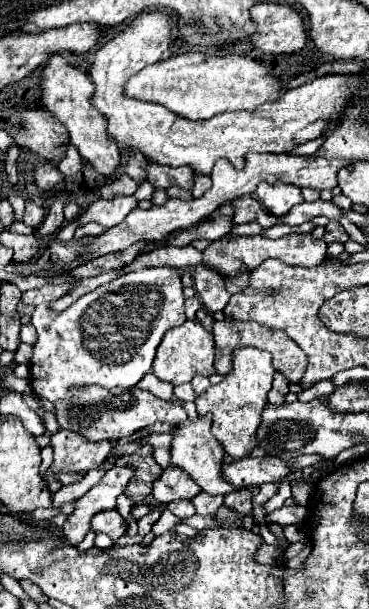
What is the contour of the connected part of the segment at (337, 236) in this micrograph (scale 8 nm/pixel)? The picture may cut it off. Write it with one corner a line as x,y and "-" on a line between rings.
330,222
324,230
324,240
330,244
330,242
348,242
350,236
346,234
346,230
338,224
338,222

